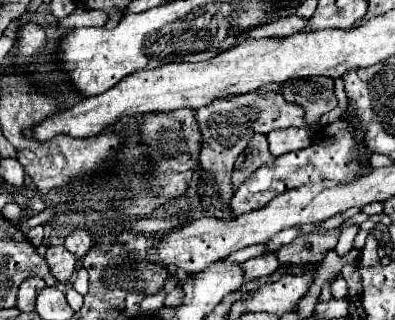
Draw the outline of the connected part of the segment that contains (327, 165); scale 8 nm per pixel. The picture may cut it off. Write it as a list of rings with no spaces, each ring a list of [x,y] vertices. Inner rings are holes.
[[[335,121],[331,125],[325,125],[315,133],[315,139],[313,139],[311,147],[307,147],[303,151],[283,155],[283,157],[277,157],[271,165],[265,165],[265,167],[259,167],[257,171],[253,171],[253,175],[233,195],[231,215],[239,217],[243,213],[261,209],[273,197],[281,195],[283,191],[297,189],[305,183],[317,183],[317,181],[345,183],[345,181],[353,181],[363,171],[363,163],[359,159],[353,159],[353,153],[363,151],[363,149],[365,149],[363,145],[357,145],[353,141],[353,135],[349,135],[349,127],[345,127],[345,123]]]

